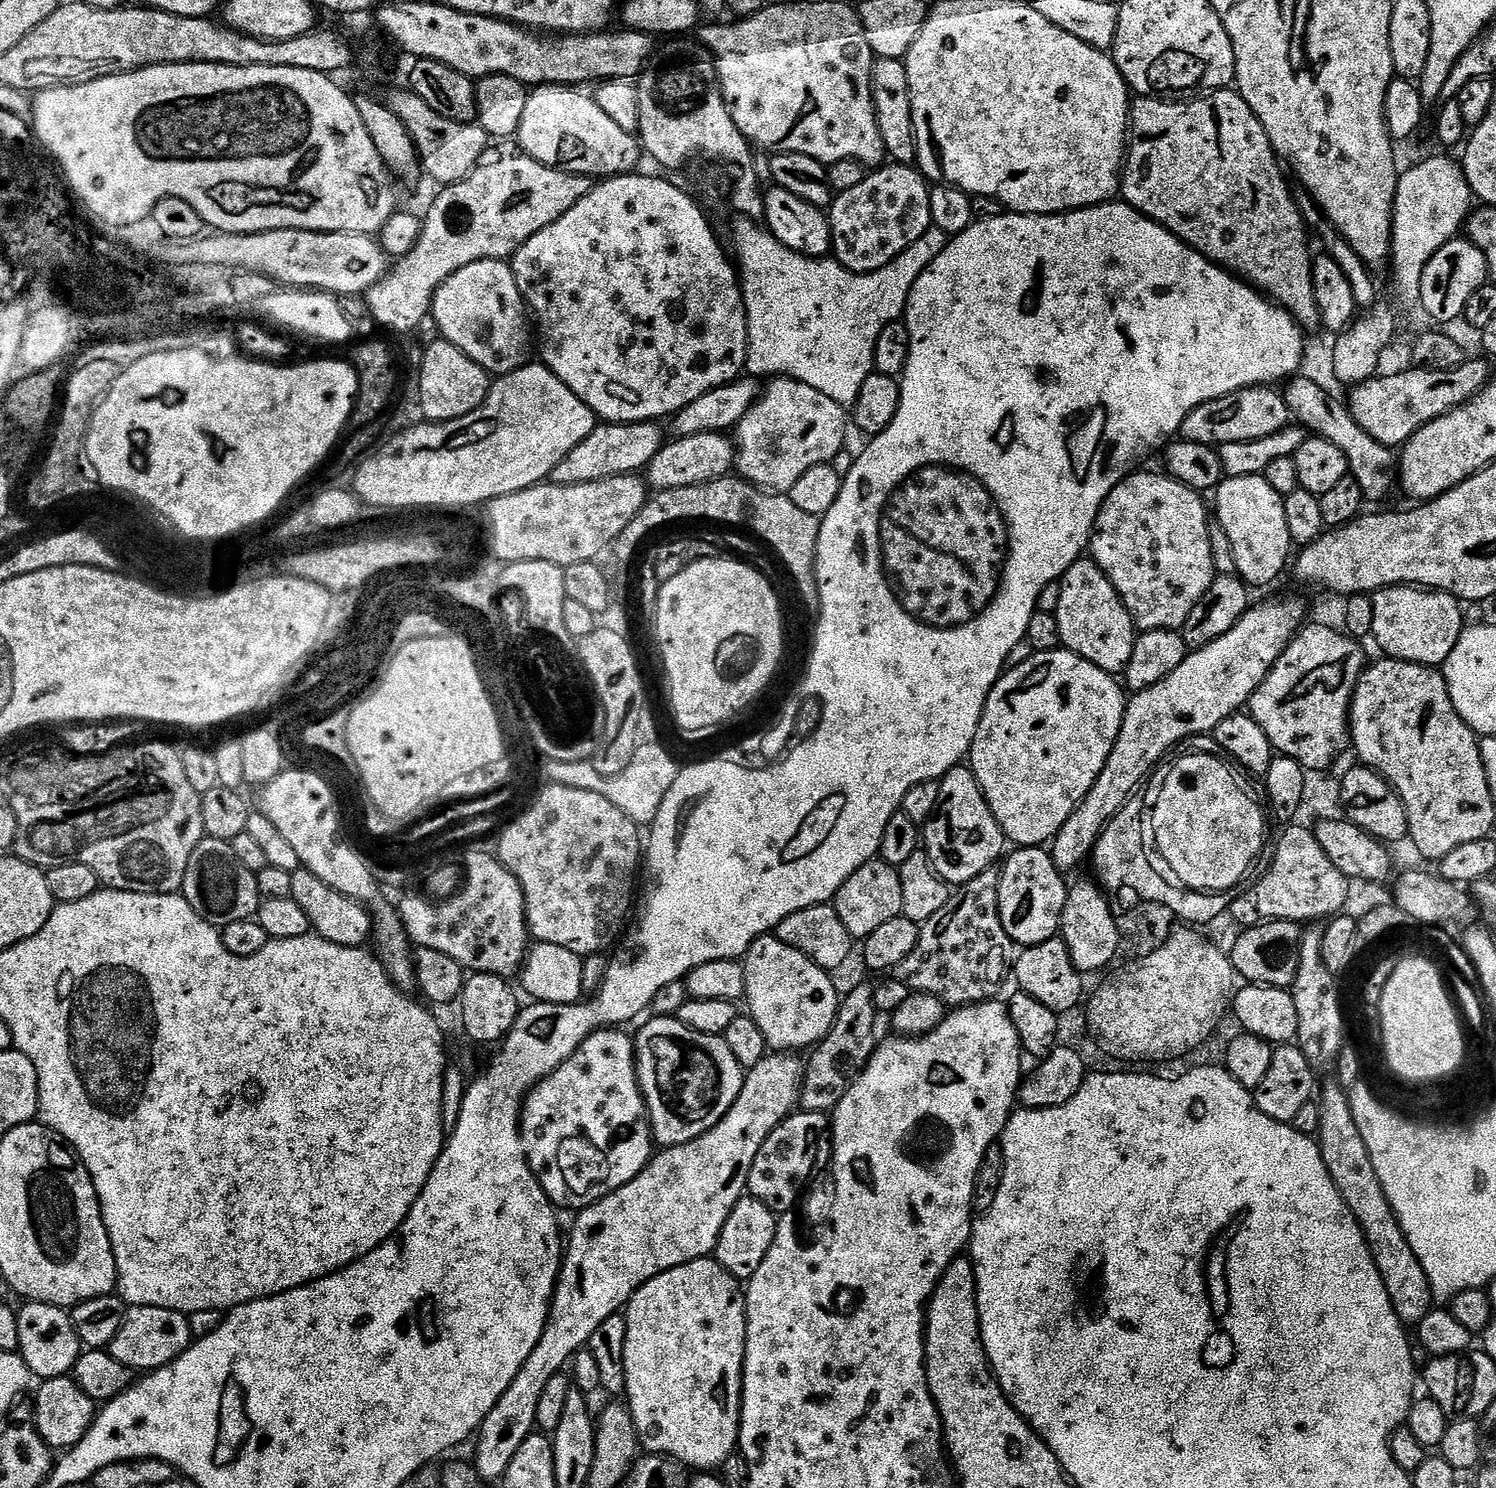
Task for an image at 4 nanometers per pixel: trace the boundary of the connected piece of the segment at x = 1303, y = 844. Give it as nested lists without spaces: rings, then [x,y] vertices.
[[[1290,826],[1276,844],[1276,853],[1272,856],[1268,873],[1257,884],[1250,885],[1248,889],[1245,887],[1235,897],[1230,913],[1236,923],[1244,928],[1267,924],[1270,920],[1324,922],[1343,913],[1348,882],[1342,870],[1338,870],[1338,866],[1326,858],[1326,850],[1318,846],[1318,838],[1312,828]]]

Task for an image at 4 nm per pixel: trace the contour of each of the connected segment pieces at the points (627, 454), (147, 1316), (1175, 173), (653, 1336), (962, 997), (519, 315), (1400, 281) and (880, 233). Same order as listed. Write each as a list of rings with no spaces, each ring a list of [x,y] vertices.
[[[656,422],[642,424],[597,423],[596,428],[558,466],[554,466],[550,480],[561,486],[578,486],[586,482],[598,482],[615,476],[630,476],[647,469],[648,464],[666,443],[665,429]]]
[[[132,1306],[129,1307],[128,1317],[122,1322],[118,1334],[113,1338],[107,1347],[107,1351],[122,1366],[131,1368],[140,1374],[148,1374],[157,1368],[166,1368],[176,1363],[182,1353],[193,1343],[192,1327],[188,1324],[188,1316],[174,1310],[162,1310],[158,1306]]]
[[[1221,90],[1205,95],[1203,98],[1192,98],[1187,102],[1169,102],[1164,98],[1136,98],[1130,104],[1130,147],[1126,152],[1126,159],[1122,169],[1122,200],[1131,208],[1137,208],[1141,214],[1158,222],[1166,230],[1170,230],[1190,245],[1196,252],[1200,252],[1207,260],[1212,260],[1229,272],[1248,281],[1254,288],[1260,289],[1265,296],[1279,303],[1296,319],[1297,324],[1305,333],[1311,334],[1315,328],[1321,327],[1318,302],[1314,298],[1314,282],[1312,281],[1313,253],[1308,253],[1308,236],[1304,215],[1298,210],[1293,189],[1288,189],[1280,168],[1276,165],[1278,153],[1273,148],[1266,130],[1260,119],[1250,110],[1250,106],[1240,97],[1239,91]]]
[[[705,1258],[703,1260],[691,1260],[686,1262],[682,1266],[677,1268],[671,1268],[666,1270],[662,1274],[658,1274],[650,1282],[646,1282],[641,1286],[641,1288],[635,1292],[628,1301],[626,1305],[626,1342],[625,1342],[625,1388],[626,1393],[626,1407],[629,1412],[631,1412],[632,1417],[634,1418],[634,1426],[636,1427],[636,1433],[640,1436],[641,1445],[649,1453],[658,1455],[658,1456],[671,1456],[673,1460],[680,1461],[681,1464],[687,1466],[689,1469],[700,1468],[696,1470],[720,1470],[724,1463],[732,1456],[732,1451],[735,1453],[737,1451],[738,1445],[740,1443],[740,1409],[742,1407],[742,1389],[744,1386],[744,1355],[746,1354],[746,1338],[748,1337],[748,1310],[746,1307],[746,1296],[742,1291],[741,1281],[737,1280],[736,1277],[730,1275],[723,1266],[716,1261],[715,1258]]]
[[[993,866],[987,868],[978,878],[974,878],[966,885],[957,887],[953,891],[952,897],[946,902],[946,906],[942,910],[938,910],[938,914],[934,914],[934,918],[930,918],[924,924],[920,925],[920,941],[918,946],[914,946],[914,950],[910,954],[910,958],[906,958],[903,962],[894,969],[894,976],[897,981],[904,982],[912,992],[925,992],[931,996],[937,996],[946,1006],[951,1006],[953,1009],[963,1008],[969,1004],[986,1004],[997,999],[996,996],[1000,992],[1000,987],[1004,984],[1004,979],[1009,979],[1010,969],[1013,967],[1014,961],[1018,955],[1018,946],[1010,938],[1010,934],[1006,934],[1006,930],[1002,926],[1002,918],[998,910],[998,898],[996,890],[1000,886],[1000,868]]]
[[[479,260],[458,270],[436,291],[430,314],[440,327],[441,337],[462,349],[489,374],[514,372],[529,359],[530,312],[518,290],[511,263]]]
[[[1432,156],[1421,164],[1413,166],[1409,172],[1401,171],[1396,182],[1396,204],[1392,207],[1392,254],[1390,257],[1390,268],[1392,264],[1392,284],[1396,292],[1404,300],[1419,301],[1422,290],[1422,270],[1426,270],[1426,262],[1442,250],[1450,241],[1457,239],[1456,232],[1465,227],[1466,221],[1473,211],[1474,197],[1472,187],[1464,177],[1463,167],[1444,156]]]
[[[892,162],[887,166],[880,166],[869,171],[860,185],[839,193],[827,209],[826,215],[830,222],[830,234],[832,235],[831,255],[843,268],[848,268],[852,272],[882,270],[882,266],[894,262],[898,254],[914,246],[914,242],[918,242],[918,238],[922,238],[922,234],[926,234],[932,227],[931,193],[929,181],[919,167]]]

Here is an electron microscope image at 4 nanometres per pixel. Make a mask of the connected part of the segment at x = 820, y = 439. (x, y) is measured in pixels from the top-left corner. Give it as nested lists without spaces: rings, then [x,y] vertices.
[[[776,378],[769,384],[772,385],[763,389],[756,405],[734,429],[734,468],[749,484],[761,490],[788,494],[806,470],[837,459],[835,456],[844,448],[844,431],[848,424],[850,428],[850,420],[845,405],[826,398],[814,386],[787,378]]]

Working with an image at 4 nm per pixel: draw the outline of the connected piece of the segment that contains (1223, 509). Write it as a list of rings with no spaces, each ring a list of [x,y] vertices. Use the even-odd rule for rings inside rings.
[[[1263,475],[1229,476],[1215,485],[1215,496],[1214,520],[1215,523],[1216,520],[1220,523],[1220,528],[1228,539],[1232,564],[1236,567],[1233,568],[1235,575],[1253,589],[1274,583],[1283,574],[1284,567],[1287,564],[1289,567],[1294,552],[1290,530],[1286,530],[1284,497],[1277,494],[1274,486],[1270,486]]]

